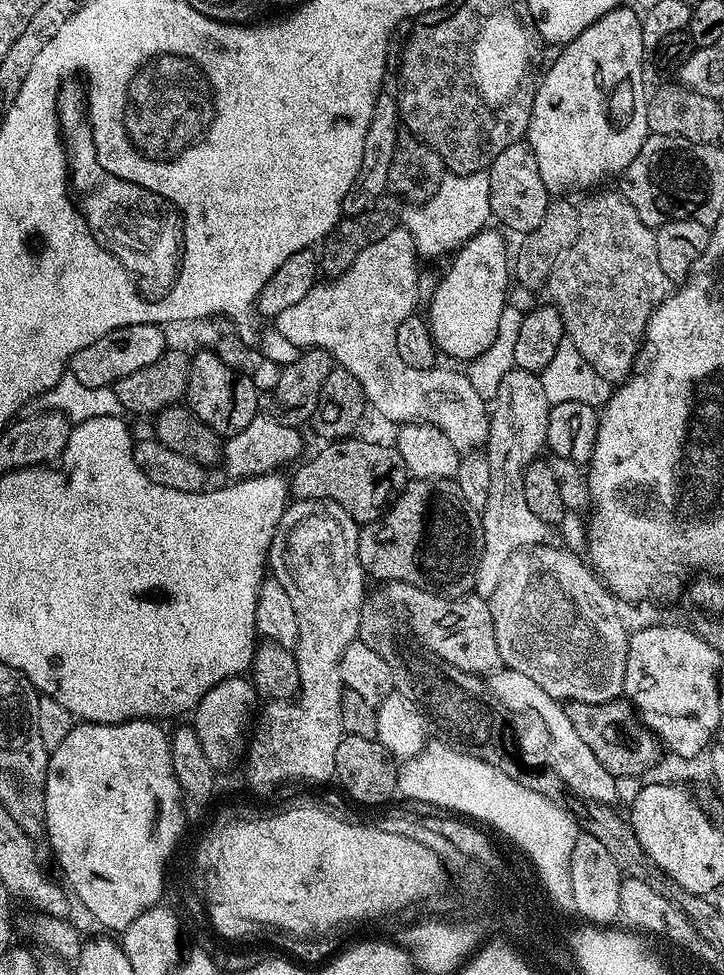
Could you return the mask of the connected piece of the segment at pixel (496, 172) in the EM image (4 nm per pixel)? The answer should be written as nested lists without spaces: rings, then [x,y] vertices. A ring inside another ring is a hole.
[[[517,142],[506,146],[492,165],[486,169],[490,178],[490,206],[492,215],[501,220],[512,232],[527,234],[533,232],[542,222],[550,203],[550,193],[542,182],[542,173],[538,171],[538,158],[526,142]]]

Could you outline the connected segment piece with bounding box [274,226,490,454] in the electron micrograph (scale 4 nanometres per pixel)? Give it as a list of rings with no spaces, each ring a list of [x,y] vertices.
[[[402,226],[378,237],[358,258],[354,258],[354,266],[341,276],[325,279],[325,284],[316,282],[302,302],[287,307],[274,320],[274,330],[286,338],[286,342],[294,342],[301,350],[325,348],[332,355],[339,367],[350,370],[354,378],[358,378],[358,386],[362,386],[364,399],[380,416],[388,420],[396,420],[397,425],[409,422],[433,424],[450,442],[454,442],[461,454],[480,450],[488,442],[489,405],[470,386],[470,378],[463,371],[455,372],[452,368],[437,366],[426,370],[414,370],[414,366],[406,366],[398,355],[398,326],[406,322],[408,316],[417,311],[416,300],[421,299],[420,273],[421,265],[416,265],[418,253],[414,246],[414,238]]]

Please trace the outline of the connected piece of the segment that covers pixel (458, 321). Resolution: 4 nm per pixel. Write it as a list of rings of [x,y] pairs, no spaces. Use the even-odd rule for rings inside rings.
[[[485,230],[473,236],[464,243],[451,257],[452,265],[448,273],[439,277],[436,290],[430,297],[430,308],[426,311],[428,329],[432,332],[432,340],[437,349],[456,360],[471,362],[498,334],[498,318],[502,318],[502,310],[509,303],[510,288],[510,252],[508,256],[508,244],[493,230]]]

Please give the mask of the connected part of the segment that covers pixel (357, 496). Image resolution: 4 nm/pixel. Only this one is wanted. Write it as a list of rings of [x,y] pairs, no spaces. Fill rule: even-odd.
[[[345,438],[325,443],[324,449],[314,453],[305,464],[297,463],[296,473],[290,476],[290,492],[298,500],[333,500],[344,507],[350,518],[363,526],[374,523],[387,512],[389,504],[408,484],[410,473],[406,462],[402,462],[402,454],[398,454],[398,450],[391,443],[375,444],[372,440],[356,439]]]

